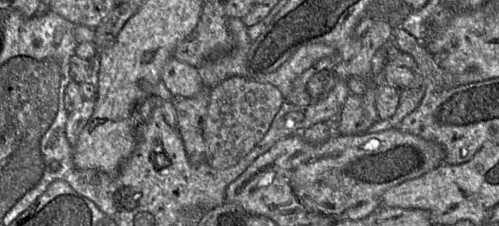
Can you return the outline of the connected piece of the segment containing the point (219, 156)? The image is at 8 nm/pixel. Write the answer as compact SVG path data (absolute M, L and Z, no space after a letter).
M230 77L213 87L203 130L205 161L220 170L236 165L264 137L284 101L276 87L246 77Z

